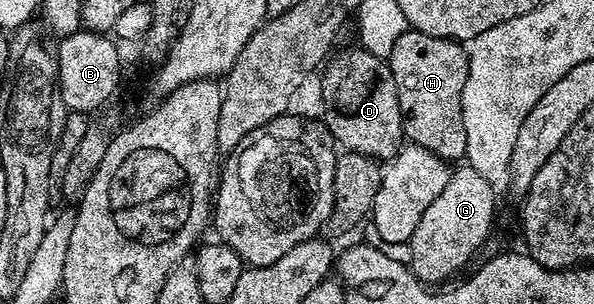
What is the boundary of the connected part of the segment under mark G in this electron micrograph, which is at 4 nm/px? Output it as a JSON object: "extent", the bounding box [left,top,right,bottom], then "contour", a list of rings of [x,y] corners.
{"extent":[408,163,496,287],"contour":[[[462,163],[451,172],[444,191],[432,199],[408,242],[408,264],[419,281],[434,287],[437,281],[446,281],[453,273],[467,268],[474,252],[485,244],[495,224],[494,197],[496,190],[472,166]]]}

